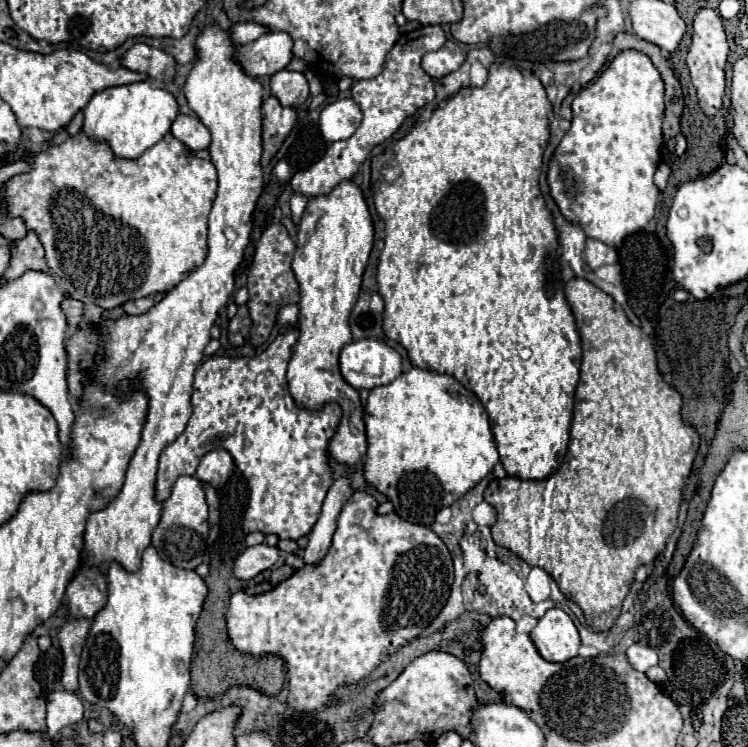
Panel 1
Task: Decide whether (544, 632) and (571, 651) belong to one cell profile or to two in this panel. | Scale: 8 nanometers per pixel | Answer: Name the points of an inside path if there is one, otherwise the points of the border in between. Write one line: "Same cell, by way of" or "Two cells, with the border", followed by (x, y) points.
Same cell, by way of (556, 630), (569, 640)

